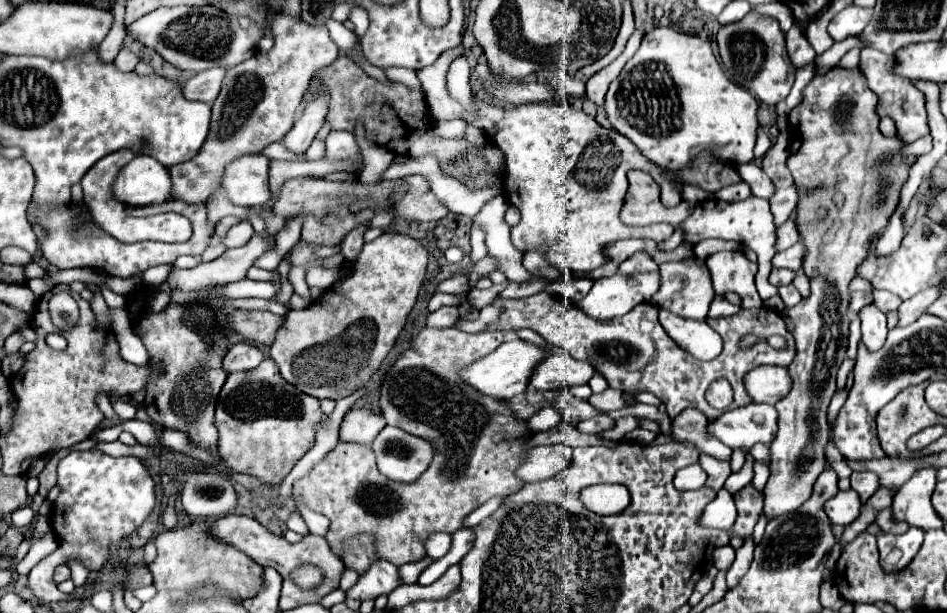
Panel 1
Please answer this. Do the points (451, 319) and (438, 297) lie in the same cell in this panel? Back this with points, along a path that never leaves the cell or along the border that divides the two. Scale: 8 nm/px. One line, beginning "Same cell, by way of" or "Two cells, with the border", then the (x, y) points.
Two cells, with the border (428, 313), (434, 312), (435, 310), (438, 310), (439, 308), (442, 308), (446, 305), (458, 305)

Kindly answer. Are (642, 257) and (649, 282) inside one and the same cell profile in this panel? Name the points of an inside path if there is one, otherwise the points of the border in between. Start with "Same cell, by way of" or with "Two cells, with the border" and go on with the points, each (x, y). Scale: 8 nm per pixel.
Two cells, with the border (618, 273), (624, 275), (633, 275), (639, 272), (658, 270)

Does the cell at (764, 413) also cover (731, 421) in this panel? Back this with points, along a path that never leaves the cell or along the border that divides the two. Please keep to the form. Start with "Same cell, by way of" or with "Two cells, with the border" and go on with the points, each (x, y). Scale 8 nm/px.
Same cell, by way of (747, 413)

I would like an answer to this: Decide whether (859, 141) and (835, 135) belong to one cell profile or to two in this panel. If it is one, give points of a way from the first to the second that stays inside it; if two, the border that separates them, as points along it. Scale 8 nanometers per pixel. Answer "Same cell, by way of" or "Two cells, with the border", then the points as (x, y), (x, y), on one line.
Same cell, by way of (847, 137)

